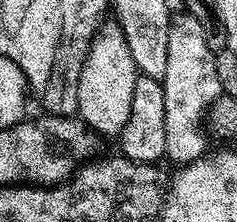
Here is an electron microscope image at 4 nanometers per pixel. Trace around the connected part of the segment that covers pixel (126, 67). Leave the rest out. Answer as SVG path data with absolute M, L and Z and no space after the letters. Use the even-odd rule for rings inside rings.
M116 23L102 24L92 39L88 59L84 59L84 71L80 71L80 88L76 94L77 116L91 133L99 138L121 135L124 123L128 123L128 115L132 115L132 90L136 87L138 76L140 74L132 59L132 51L128 51L124 33Z

